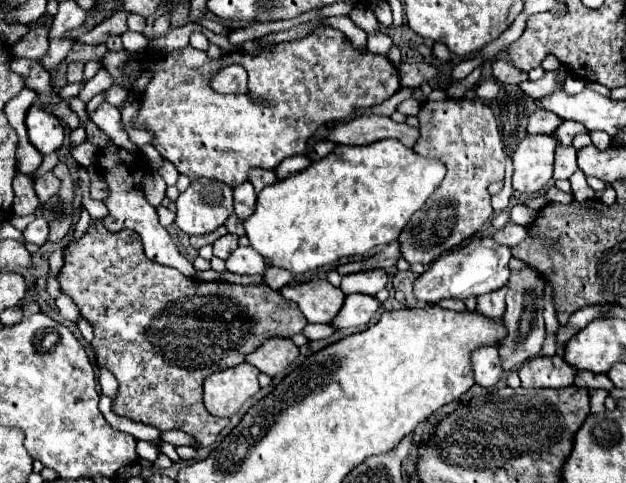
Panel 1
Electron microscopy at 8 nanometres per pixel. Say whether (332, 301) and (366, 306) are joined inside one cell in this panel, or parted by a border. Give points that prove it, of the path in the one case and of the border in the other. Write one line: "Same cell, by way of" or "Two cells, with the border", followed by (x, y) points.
Two cells, with the border (329, 324), (335, 318), (335, 315), (339, 313), (341, 307), (343, 307), (343, 303), (345, 302), (346, 296)

